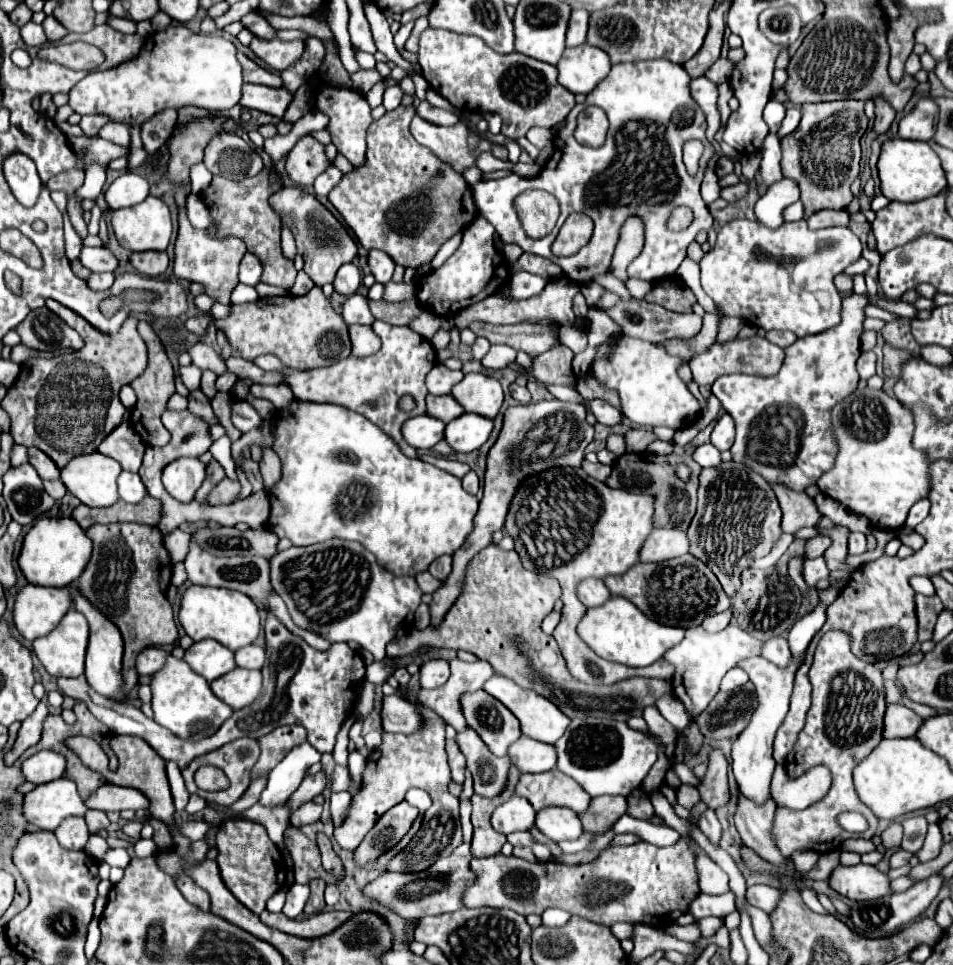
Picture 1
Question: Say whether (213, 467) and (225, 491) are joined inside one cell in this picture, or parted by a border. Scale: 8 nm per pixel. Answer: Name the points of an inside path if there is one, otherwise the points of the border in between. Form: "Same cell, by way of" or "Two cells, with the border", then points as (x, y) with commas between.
Two cells, with the border (207, 503), (207, 499), (210, 495), (210, 492), (218, 485), (218, 482), (221, 482), (226, 477)

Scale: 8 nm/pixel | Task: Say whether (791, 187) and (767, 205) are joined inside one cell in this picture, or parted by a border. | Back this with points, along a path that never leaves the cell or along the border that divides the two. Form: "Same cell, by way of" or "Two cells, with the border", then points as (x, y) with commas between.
Same cell, by way of (779, 197)

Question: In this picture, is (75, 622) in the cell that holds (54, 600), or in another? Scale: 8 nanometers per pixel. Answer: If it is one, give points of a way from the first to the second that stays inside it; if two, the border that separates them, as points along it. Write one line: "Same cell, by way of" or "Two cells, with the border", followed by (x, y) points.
Two cells, with the border (33, 643), (34, 640), (47, 636), (52, 630), (55, 630), (64, 619), (64, 616), (74, 609)

